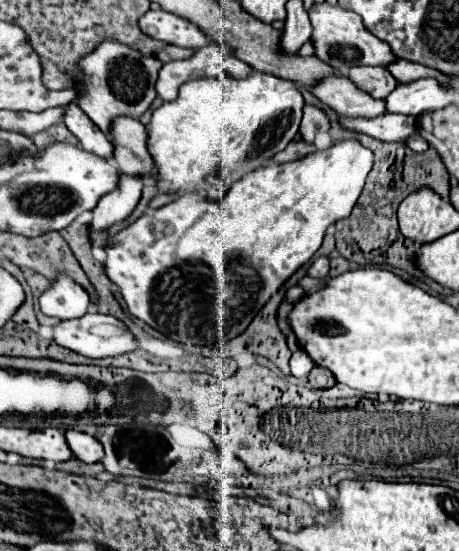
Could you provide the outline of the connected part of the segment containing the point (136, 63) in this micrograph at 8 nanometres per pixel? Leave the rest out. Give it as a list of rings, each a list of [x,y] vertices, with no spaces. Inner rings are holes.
[[[104,40],[94,52],[78,60],[78,70],[82,72],[82,94],[78,94],[76,102],[88,118],[108,134],[110,120],[114,120],[114,116],[140,118],[150,108],[156,98],[154,84],[160,68],[162,62],[156,56],[146,56],[118,40]]]

